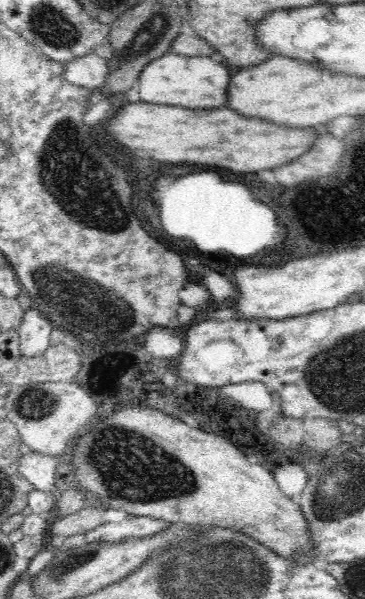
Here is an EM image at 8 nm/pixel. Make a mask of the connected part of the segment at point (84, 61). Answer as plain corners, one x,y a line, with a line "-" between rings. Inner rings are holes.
90,54
86,57
76,57
74,61
68,61
68,63
64,62
61,76
72,85
98,91
109,76
109,71
106,58

